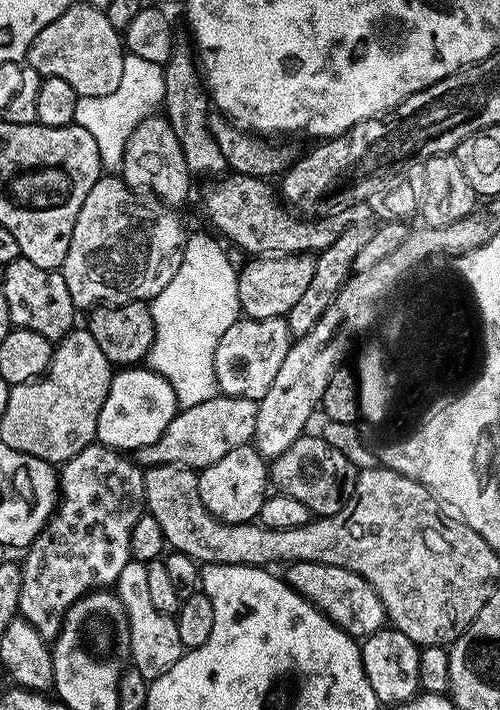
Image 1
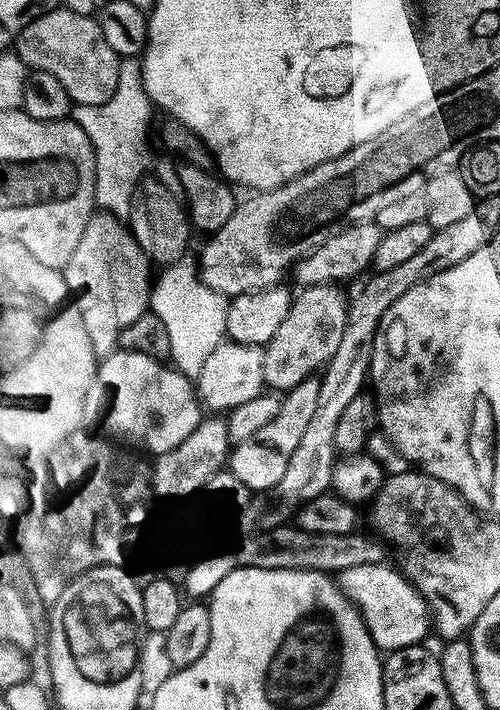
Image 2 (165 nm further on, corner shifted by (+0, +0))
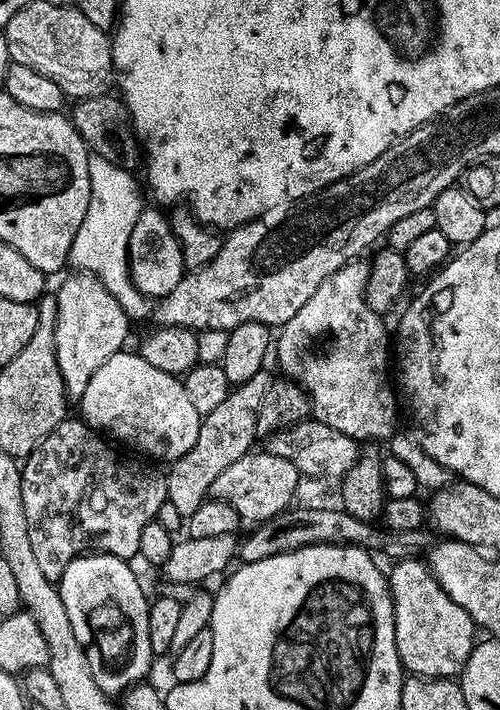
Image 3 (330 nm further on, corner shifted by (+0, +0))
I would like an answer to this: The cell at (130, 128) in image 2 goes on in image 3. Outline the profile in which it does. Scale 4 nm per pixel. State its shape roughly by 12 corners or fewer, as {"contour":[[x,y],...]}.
{"contour":[[88,157],[91,200],[68,259],[129,321],[154,307],[132,280],[144,202],[129,169]]}

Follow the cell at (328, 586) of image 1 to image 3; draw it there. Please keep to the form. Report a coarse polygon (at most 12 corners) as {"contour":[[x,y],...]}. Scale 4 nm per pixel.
{"contour":[[423,559],[398,560],[392,638],[413,676],[459,677],[475,622]]}

